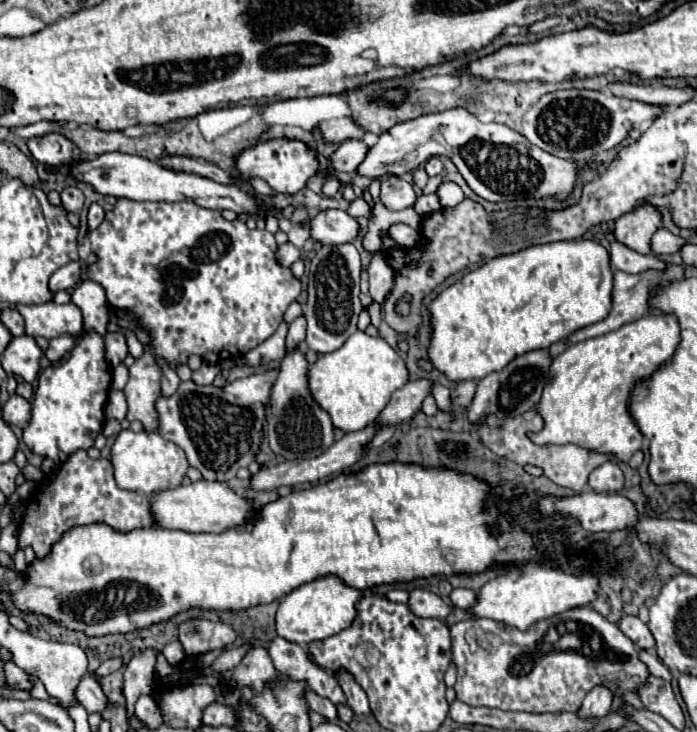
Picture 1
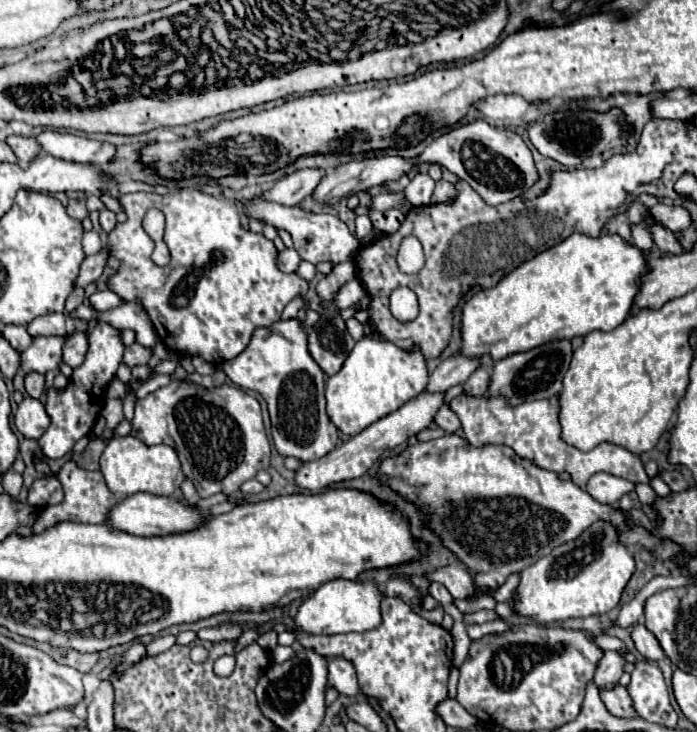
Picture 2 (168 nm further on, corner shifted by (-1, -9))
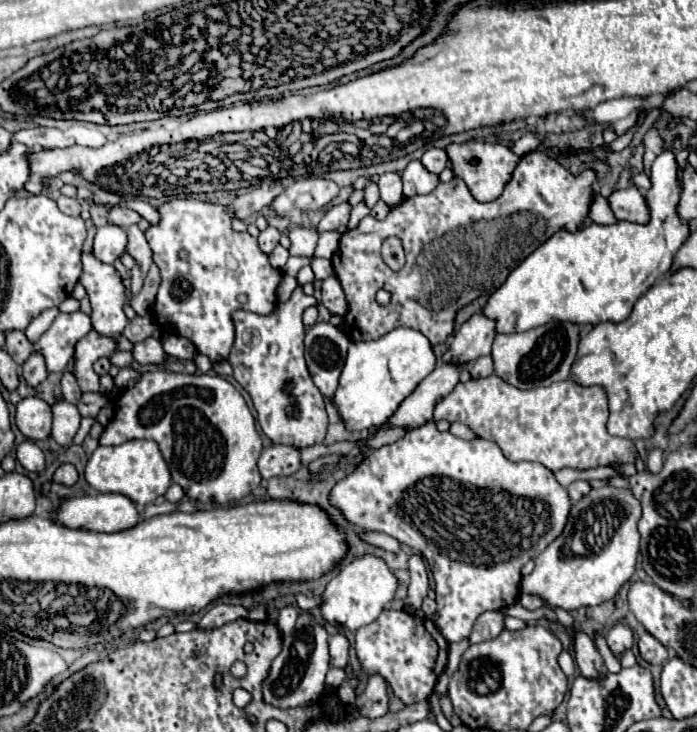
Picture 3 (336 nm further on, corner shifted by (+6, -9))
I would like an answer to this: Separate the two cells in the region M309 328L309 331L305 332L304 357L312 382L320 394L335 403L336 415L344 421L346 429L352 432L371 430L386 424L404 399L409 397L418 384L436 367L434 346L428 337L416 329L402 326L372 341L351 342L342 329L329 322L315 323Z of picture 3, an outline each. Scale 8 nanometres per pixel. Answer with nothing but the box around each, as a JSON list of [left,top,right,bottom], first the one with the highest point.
[[304,322,351,402],[334,327,436,431]]

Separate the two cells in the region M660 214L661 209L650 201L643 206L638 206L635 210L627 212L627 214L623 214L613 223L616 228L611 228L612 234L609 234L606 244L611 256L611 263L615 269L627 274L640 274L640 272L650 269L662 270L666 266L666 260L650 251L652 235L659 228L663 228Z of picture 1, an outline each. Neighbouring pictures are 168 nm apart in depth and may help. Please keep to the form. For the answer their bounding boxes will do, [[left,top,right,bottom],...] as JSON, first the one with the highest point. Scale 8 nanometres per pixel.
[[611,201,662,254],[606,233,667,274]]

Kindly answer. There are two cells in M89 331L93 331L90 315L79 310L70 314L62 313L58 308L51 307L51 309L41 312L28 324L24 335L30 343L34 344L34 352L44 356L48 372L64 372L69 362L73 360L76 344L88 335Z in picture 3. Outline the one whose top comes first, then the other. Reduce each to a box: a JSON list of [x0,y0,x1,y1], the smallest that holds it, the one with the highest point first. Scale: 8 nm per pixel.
[[24,307,61,344],[34,311,93,372]]

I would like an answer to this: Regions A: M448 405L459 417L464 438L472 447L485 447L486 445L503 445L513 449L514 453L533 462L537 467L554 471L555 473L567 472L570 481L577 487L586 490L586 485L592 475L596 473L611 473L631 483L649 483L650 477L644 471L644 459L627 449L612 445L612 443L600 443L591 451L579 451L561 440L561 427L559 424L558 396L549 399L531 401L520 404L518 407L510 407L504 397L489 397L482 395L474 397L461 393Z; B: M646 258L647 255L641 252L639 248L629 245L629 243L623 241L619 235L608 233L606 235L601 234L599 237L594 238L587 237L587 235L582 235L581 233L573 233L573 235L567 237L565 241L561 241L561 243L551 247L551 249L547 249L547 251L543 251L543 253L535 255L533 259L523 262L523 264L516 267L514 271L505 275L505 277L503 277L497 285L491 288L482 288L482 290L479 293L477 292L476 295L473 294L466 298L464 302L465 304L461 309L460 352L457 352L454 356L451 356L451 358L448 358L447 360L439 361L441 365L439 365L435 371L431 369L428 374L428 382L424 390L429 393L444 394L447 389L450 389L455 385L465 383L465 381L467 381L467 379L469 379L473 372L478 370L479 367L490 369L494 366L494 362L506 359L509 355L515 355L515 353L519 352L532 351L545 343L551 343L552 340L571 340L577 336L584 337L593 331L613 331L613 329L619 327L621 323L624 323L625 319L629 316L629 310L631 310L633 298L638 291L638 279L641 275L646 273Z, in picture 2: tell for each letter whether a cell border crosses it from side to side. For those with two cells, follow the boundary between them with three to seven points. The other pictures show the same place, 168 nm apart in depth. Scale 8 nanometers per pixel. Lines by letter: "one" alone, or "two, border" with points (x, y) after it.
A: one
B: two, border (459, 353), (470, 358), (480, 358), (483, 355), (488, 355), (494, 361)

